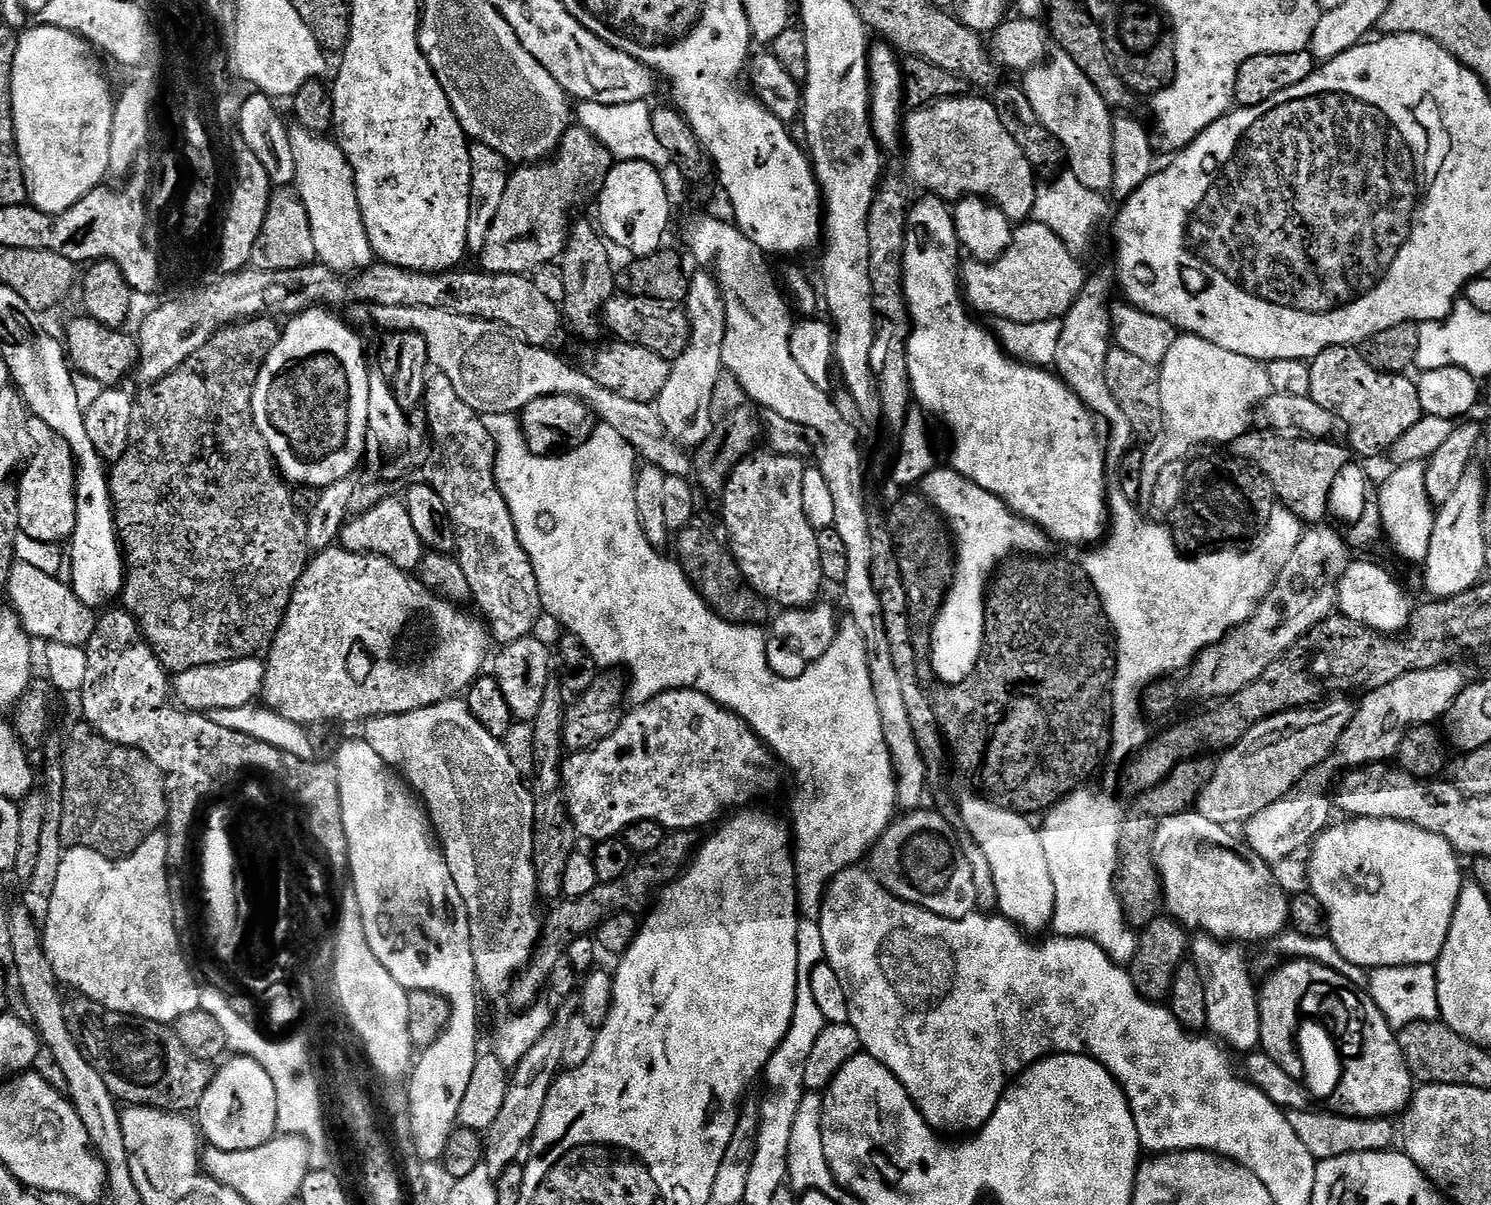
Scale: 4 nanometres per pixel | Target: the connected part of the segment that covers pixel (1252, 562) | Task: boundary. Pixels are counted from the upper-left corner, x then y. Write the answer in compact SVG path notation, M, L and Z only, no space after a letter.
M1115 482L1109 483L1109 485L1108 485L1108 510L1110 513L1110 527L1107 529L1107 532L1106 532L1106 541L1108 540L1108 545L1106 545L1105 548L1097 547L1095 550L1092 550L1092 551L1097 550L1097 552L1090 553L1089 556L1085 558L1085 560L1082 560L1082 567L1083 567L1085 572L1087 572L1091 575L1093 584L1095 584L1097 586L1103 586L1103 584L1105 584L1105 588L1102 588L1102 599L1104 602L1104 612L1108 615L1108 620L1112 624L1112 634L1114 637L1114 651L1116 654L1116 678L1112 682L1112 690L1110 693L1111 703L1113 703L1113 702L1116 703L1116 705L1114 705L1114 706L1111 705L1111 708L1110 708L1110 723L1112 725L1112 747L1110 749L1110 752L1111 752L1111 755L1113 757L1116 755L1117 758L1121 760L1121 762L1127 761L1129 759L1129 757L1131 757L1133 754L1139 752L1140 749L1143 748L1144 745L1147 744L1149 739L1150 739L1150 733L1148 733L1148 728L1146 725L1144 725L1144 719L1146 719L1146 716L1145 716L1145 713L1142 711L1142 693L1145 691L1145 689L1147 689L1149 686L1157 683L1157 681L1159 681L1161 678L1171 677L1171 676L1168 676L1171 674L1171 672L1180 672L1181 671L1180 673L1183 673L1185 670L1191 668L1193 660L1195 660L1196 657L1200 655L1200 653L1205 652L1206 649L1212 647L1212 645L1220 643L1220 641L1223 640L1225 636L1229 635L1229 632L1232 629L1236 629L1237 627L1239 627L1240 624L1248 621L1251 618L1251 616L1256 612L1256 608L1259 607L1262 599L1264 599L1264 597L1267 595L1267 593L1269 591L1271 591L1272 587L1275 584L1275 580L1279 576L1279 572L1282 570L1283 566L1286 565L1286 562L1289 561L1290 554L1294 553L1294 548L1296 546L1298 546L1298 542L1300 540L1300 535L1302 533L1302 521L1300 519L1298 519L1298 517L1295 514L1293 514L1292 511L1289 510L1289 508L1285 508L1283 506L1276 506L1276 507L1273 507L1272 513L1270 514L1270 518L1268 519L1268 524L1265 526L1264 531L1263 531L1262 535L1259 537L1258 542L1253 543L1251 545L1251 548L1253 547L1252 552L1228 552L1228 551L1232 551L1232 550L1208 550L1208 551L1212 551L1212 552L1206 553L1205 556L1196 556L1193 558L1193 560L1187 560L1187 558L1184 557L1182 553L1180 553L1180 548L1178 545L1176 545L1176 540L1174 537L1172 537L1171 530L1168 528L1163 528L1163 526L1160 525L1163 523L1160 523L1160 522L1152 522L1152 523L1156 523L1156 524L1147 524L1147 522L1144 521L1143 518L1140 517L1138 513L1136 513L1136 507L1137 507L1137 505L1135 503L1133 503L1133 501L1130 501L1126 498L1126 494L1122 494L1122 486L1120 484L1115 483Z

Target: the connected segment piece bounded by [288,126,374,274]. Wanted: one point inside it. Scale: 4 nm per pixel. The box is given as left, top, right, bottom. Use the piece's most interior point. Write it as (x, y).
(324, 179)

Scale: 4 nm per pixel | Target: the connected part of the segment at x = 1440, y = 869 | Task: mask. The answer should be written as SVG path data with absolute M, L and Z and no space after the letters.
M1352 818L1344 823L1348 824L1329 826L1316 837L1308 860L1307 887L1322 902L1332 945L1346 962L1365 970L1435 965L1448 937L1460 890L1466 883L1465 877L1460 877L1461 857L1446 838L1401 820Z

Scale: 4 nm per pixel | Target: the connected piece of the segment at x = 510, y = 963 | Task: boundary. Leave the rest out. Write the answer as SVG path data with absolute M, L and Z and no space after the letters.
M453 698L443 700L434 706L419 708L406 714L394 714L393 716L374 716L363 725L362 739L374 746L374 751L382 762L386 762L392 771L399 774L404 783L412 789L424 811L428 813L428 819L435 835L438 837L439 847L444 853L444 860L450 866L450 874L462 902L466 906L468 915L468 925L470 926L470 942L472 943L472 957L474 958L474 970L476 971L476 983L481 993L489 992L496 996L499 992L507 993L511 989L513 980L518 973L531 961L542 935L542 916L536 913L536 900L538 901L538 889L536 886L536 871L532 861L532 828L536 825L536 801L533 793L528 792L526 785L520 781L521 769L517 768L514 762L510 762L510 757L506 754L503 743L497 737L491 736L485 728L480 725L478 718L470 714L467 703L463 699Z

